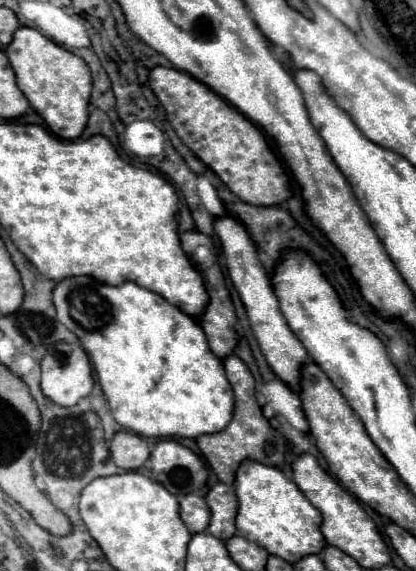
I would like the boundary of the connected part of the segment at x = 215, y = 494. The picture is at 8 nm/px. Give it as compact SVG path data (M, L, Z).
M216 483L206 493L206 503L212 511L212 519L210 519L210 525L206 531L222 541L230 539L236 533L234 517L236 517L236 509L238 509L238 499L236 499L234 487Z

